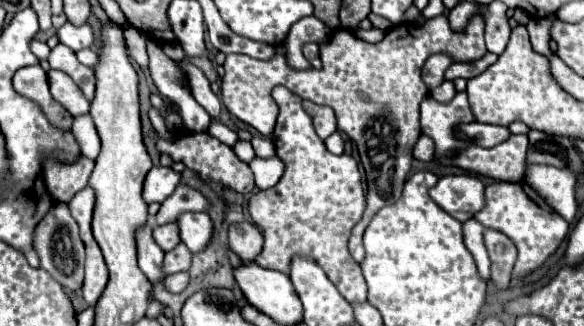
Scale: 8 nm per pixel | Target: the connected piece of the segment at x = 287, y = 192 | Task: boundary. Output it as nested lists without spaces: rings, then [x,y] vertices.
[[[276,87],[272,97],[280,109],[272,141],[276,155],[284,163],[284,175],[276,187],[258,191],[248,201],[248,211],[256,227],[264,235],[264,249],[256,263],[264,269],[276,269],[288,275],[288,267],[296,255],[304,255],[318,263],[328,279],[336,285],[348,303],[366,301],[366,279],[360,265],[348,253],[348,237],[360,221],[366,195],[362,175],[350,155],[332,155],[324,141],[316,135],[312,119],[302,109],[302,99],[286,87]]]

